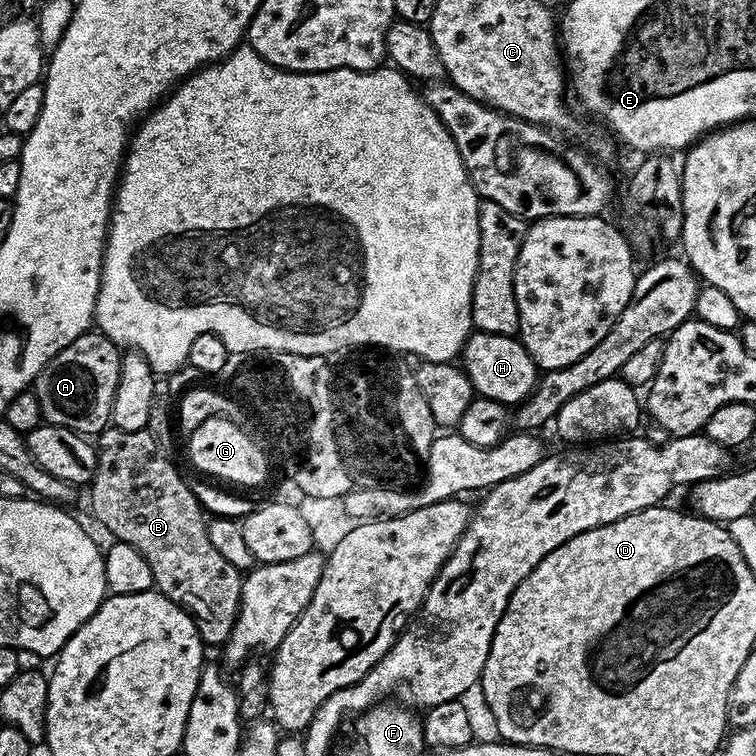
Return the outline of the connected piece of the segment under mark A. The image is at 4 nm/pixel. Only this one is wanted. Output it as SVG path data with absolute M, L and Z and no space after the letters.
M99 330L83 332L77 340L70 342L66 350L62 350L36 376L34 391L38 402L42 406L44 420L49 424L66 426L70 430L79 432L81 436L89 438L109 427L112 419L112 403L114 390L118 390L118 378L122 363L121 349L108 336Z

